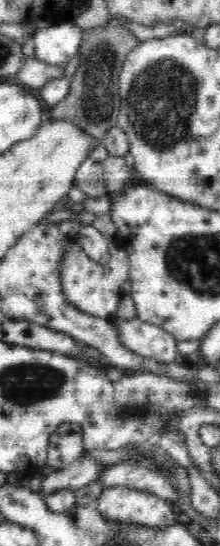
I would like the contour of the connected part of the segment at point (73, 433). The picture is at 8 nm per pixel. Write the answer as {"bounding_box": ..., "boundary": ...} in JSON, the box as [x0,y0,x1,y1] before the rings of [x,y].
{"bounding_box":[47,423,84,471],"boundary":[[[61,423],[51,433],[47,448],[47,465],[61,471],[67,469],[84,452],[83,432],[77,423]]]}

